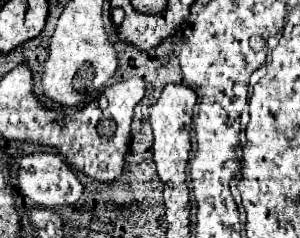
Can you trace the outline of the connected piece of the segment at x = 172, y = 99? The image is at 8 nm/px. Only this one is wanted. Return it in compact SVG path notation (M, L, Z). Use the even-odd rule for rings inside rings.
M166 85L160 99L150 107L150 125L154 129L154 145L152 145L154 163L166 191L172 193L168 207L172 207L172 213L176 213L176 217L186 217L186 219L190 215L188 209L190 199L188 199L188 187L184 185L184 177L186 177L184 171L190 155L190 123L192 123L194 105L196 105L196 93L190 87ZM178 189L182 191L182 199L178 199Z

